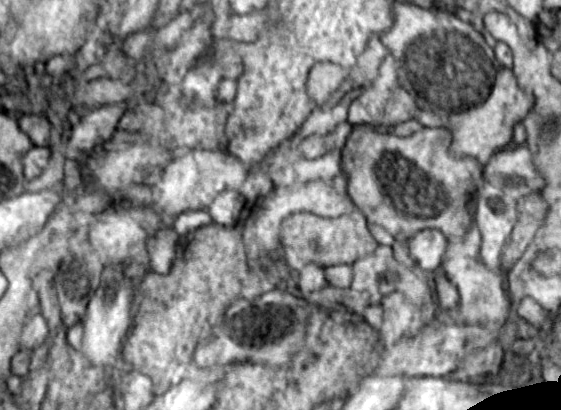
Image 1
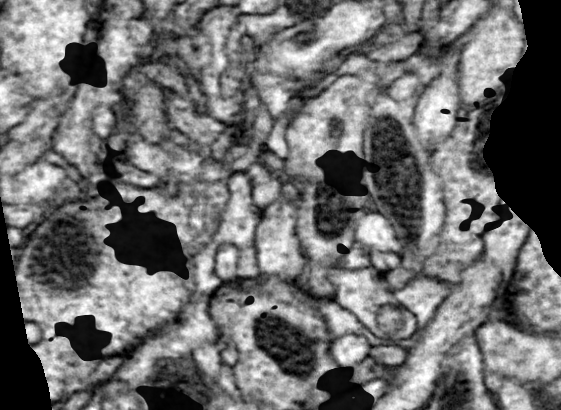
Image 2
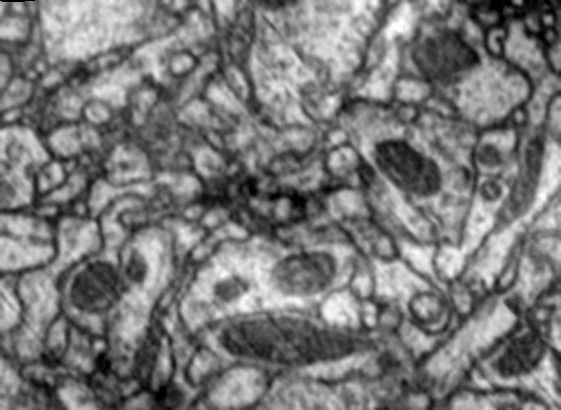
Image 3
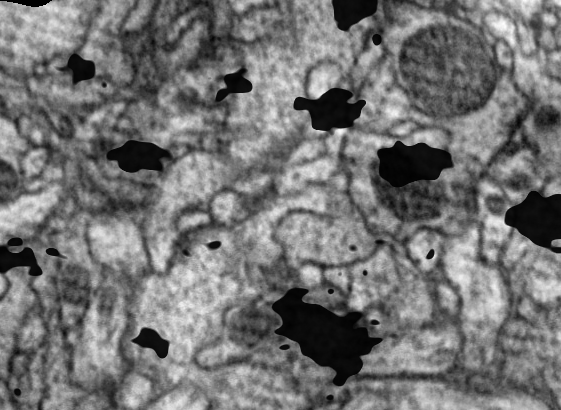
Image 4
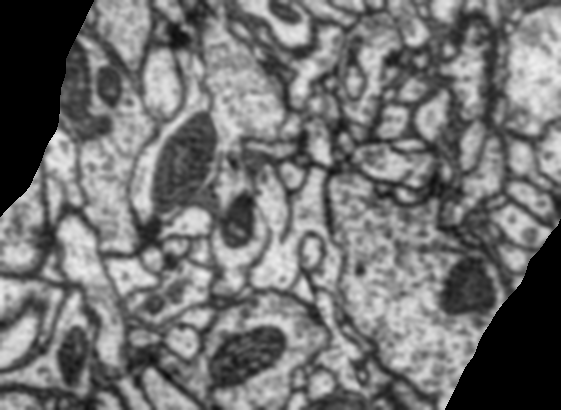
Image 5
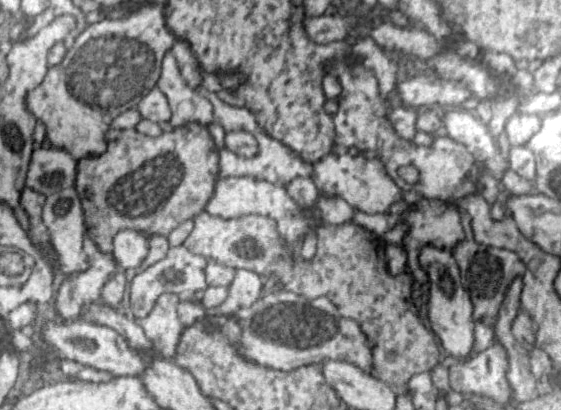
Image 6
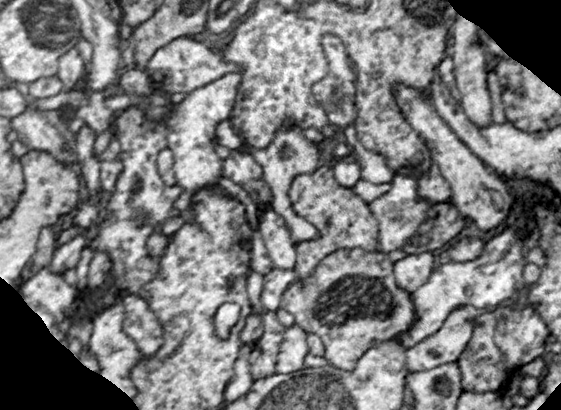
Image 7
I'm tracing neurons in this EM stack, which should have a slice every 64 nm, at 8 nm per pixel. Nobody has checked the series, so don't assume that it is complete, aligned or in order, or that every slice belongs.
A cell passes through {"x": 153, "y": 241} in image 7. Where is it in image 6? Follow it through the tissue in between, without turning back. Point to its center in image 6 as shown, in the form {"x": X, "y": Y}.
{"x": 330, "y": 86}

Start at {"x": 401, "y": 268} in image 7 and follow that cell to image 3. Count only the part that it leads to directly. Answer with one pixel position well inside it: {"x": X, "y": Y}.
{"x": 452, "y": 260}

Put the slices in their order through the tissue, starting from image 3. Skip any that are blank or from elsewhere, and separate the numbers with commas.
3, 2, 5, 6, 1, 4, 7

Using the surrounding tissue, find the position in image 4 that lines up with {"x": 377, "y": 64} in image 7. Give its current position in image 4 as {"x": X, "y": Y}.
{"x": 255, "y": 375}

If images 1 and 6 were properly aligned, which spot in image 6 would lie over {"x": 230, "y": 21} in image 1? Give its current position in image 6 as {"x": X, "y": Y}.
{"x": 330, "y": 21}

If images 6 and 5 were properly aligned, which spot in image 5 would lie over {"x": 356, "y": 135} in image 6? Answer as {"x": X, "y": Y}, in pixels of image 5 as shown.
{"x": 369, "y": 148}

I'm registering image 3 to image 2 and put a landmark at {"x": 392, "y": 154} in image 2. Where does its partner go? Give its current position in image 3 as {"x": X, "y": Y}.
{"x": 264, "y": 340}

